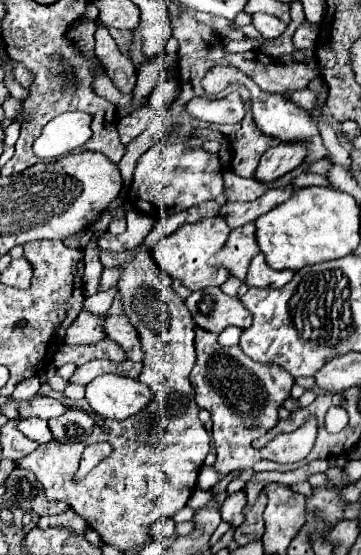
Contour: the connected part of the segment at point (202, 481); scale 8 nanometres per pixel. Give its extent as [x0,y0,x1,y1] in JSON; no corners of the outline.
[198,466,220,488]

